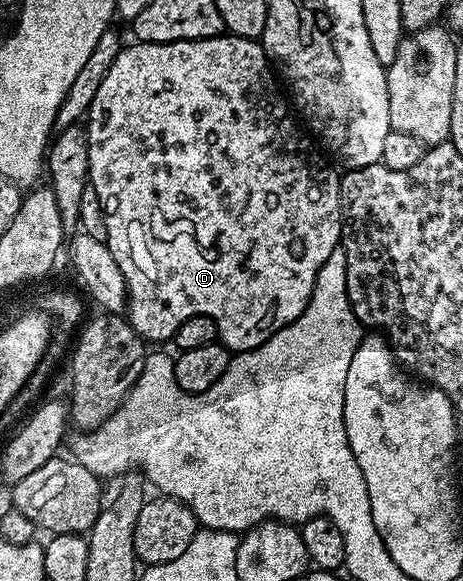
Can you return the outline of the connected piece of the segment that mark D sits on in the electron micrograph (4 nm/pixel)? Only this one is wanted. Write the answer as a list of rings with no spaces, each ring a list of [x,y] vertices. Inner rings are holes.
[[[223,32],[216,38],[193,38],[187,42],[135,41],[133,45],[134,46],[130,46],[130,44],[123,45],[122,50],[116,56],[116,60],[112,60],[112,68],[108,68],[108,76],[104,76],[104,80],[100,83],[100,88],[96,92],[96,97],[92,99],[90,111],[87,112],[84,119],[86,139],[88,140],[88,164],[90,165],[89,185],[96,188],[96,196],[100,196],[100,204],[106,213],[106,247],[110,249],[112,256],[116,260],[116,264],[120,266],[120,272],[124,274],[130,327],[147,343],[153,344],[153,342],[158,342],[154,344],[166,344],[173,339],[176,328],[180,328],[180,324],[184,324],[184,320],[188,320],[197,314],[203,314],[211,318],[216,324],[218,338],[227,350],[231,352],[254,350],[260,344],[264,344],[268,341],[278,330],[282,330],[285,326],[292,324],[300,317],[304,312],[304,308],[310,302],[312,292],[317,287],[320,268],[328,260],[328,256],[332,256],[334,249],[340,245],[342,236],[342,196],[340,193],[339,171],[334,171],[333,168],[314,151],[315,143],[311,141],[309,137],[306,137],[307,139],[302,138],[303,127],[296,121],[287,99],[284,97],[284,94],[284,99],[282,99],[282,94],[278,91],[277,84],[274,83],[275,71],[272,69],[271,59],[268,57],[266,49],[262,47],[261,41],[252,38],[241,38],[235,34]]]

